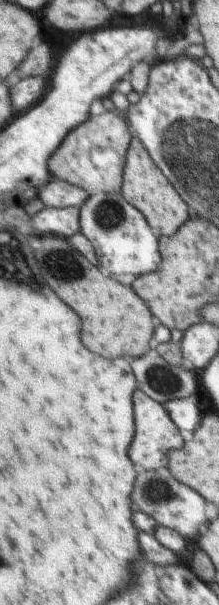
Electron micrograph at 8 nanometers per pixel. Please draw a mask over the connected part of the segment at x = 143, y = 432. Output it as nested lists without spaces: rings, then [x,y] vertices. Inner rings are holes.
[[[137,389],[134,393],[135,420],[137,422],[137,434],[134,435],[130,458],[141,470],[155,471],[166,468],[168,464],[168,452],[182,447],[182,438],[174,423],[170,420],[161,402],[154,400],[143,390]]]

